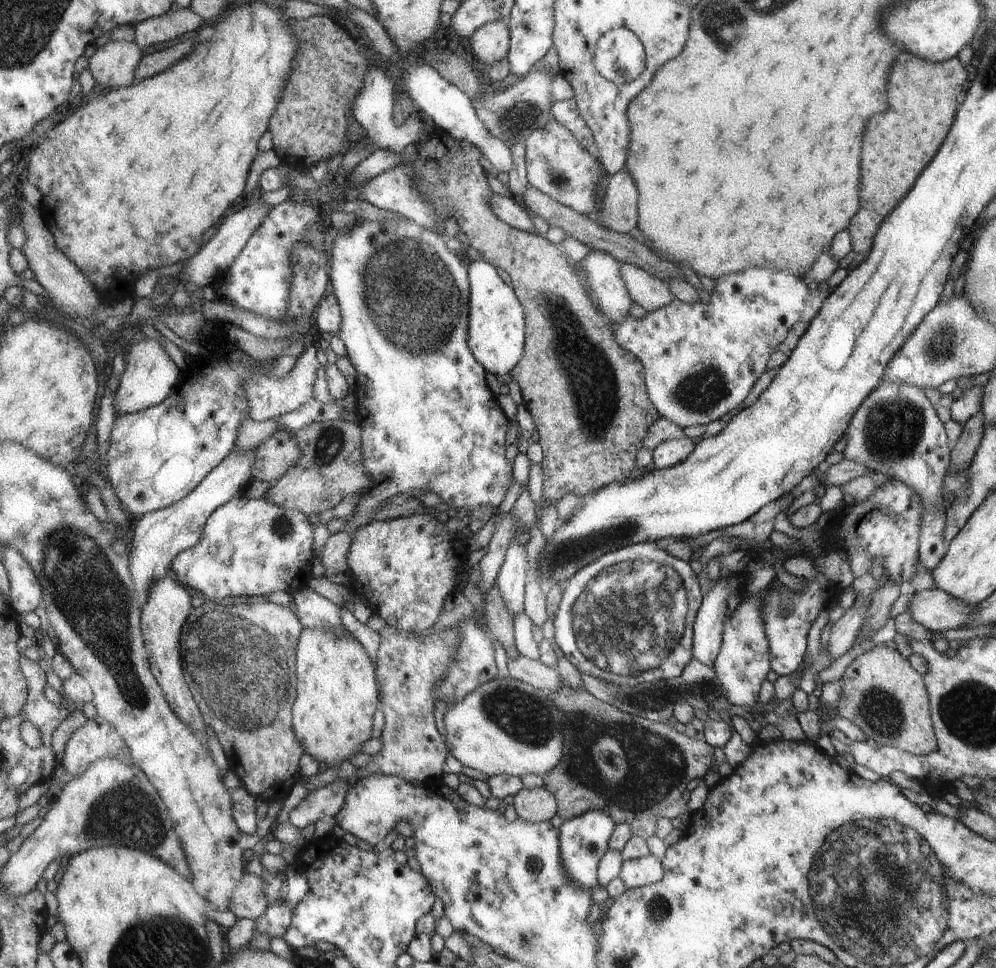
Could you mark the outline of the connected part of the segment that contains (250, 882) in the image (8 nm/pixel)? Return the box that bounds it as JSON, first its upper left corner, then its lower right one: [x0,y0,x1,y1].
[231,872,271,920]

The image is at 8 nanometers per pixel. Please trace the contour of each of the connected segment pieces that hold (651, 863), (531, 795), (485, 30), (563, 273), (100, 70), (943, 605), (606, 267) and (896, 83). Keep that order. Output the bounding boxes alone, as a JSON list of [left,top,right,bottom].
[[619,856,663,888],[513,786,559,824],[471,20,511,66],[395,128,659,504],[89,40,143,88],[907,588,975,632],[583,252,633,322],[847,50,969,252]]

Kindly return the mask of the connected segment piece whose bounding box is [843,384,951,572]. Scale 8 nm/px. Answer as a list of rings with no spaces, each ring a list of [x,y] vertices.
[[[877,386],[877,390],[865,398],[861,410],[855,412],[847,432],[847,446],[843,450],[845,460],[867,464],[871,472],[879,472],[893,478],[893,482],[897,480],[907,484],[913,488],[913,494],[923,500],[919,562],[929,572],[943,560],[949,546],[949,542],[943,540],[945,506],[941,500],[941,482],[951,460],[947,444],[949,438],[945,436],[947,428],[943,426],[945,424],[937,418],[935,408],[917,386]]]

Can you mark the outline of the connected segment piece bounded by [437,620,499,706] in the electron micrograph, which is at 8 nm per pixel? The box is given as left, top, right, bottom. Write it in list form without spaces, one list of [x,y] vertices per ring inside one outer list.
[[[473,620],[467,622],[467,626],[463,628],[463,646],[461,646],[461,654],[457,656],[457,662],[459,664],[453,664],[451,670],[449,670],[449,676],[445,682],[439,684],[437,688],[437,698],[443,698],[449,702],[449,706],[455,706],[459,704],[461,700],[465,700],[471,692],[475,692],[477,688],[481,688],[483,684],[491,682],[497,678],[497,662],[495,662],[495,642],[491,640],[491,632],[489,630],[479,630],[475,626]]]

